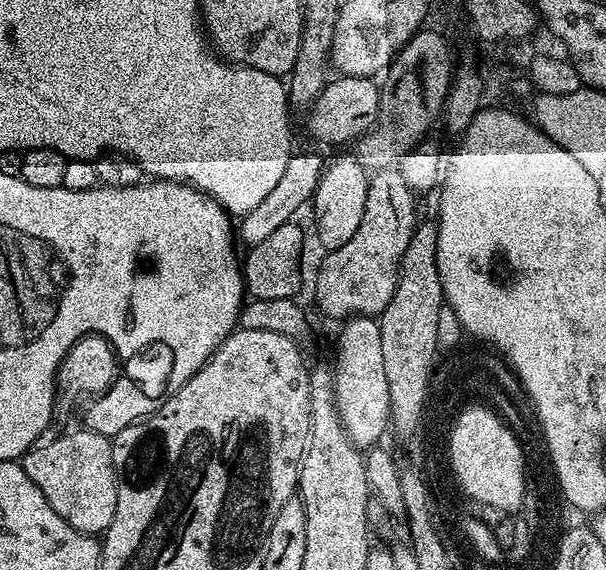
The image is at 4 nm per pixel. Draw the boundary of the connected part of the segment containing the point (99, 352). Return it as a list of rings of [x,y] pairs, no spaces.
[[[83,329],[83,333],[75,333],[63,353],[59,353],[59,361],[55,361],[55,369],[51,369],[51,401],[53,411],[51,421],[43,432],[43,441],[52,441],[65,433],[81,429],[91,429],[91,409],[119,385],[119,381],[131,377],[133,359],[124,355],[103,333],[103,329]]]

